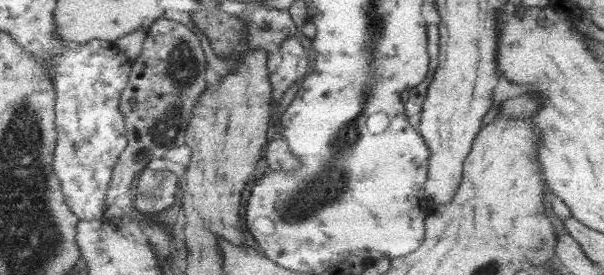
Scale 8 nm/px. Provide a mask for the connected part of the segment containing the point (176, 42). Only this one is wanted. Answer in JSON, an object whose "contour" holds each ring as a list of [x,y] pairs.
{"contour":[[[163,17],[148,28],[143,53],[134,61],[128,86],[121,96],[120,110],[125,116],[129,141],[116,164],[108,189],[108,205],[118,206],[128,219],[140,216],[131,194],[135,177],[149,161],[164,159],[170,149],[186,144],[193,110],[208,89],[205,81],[208,58],[203,49],[200,36],[184,23]]]}

